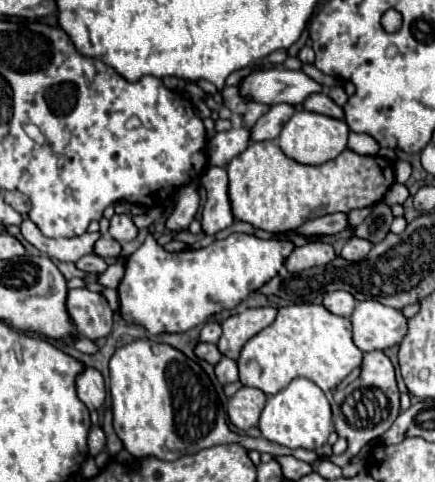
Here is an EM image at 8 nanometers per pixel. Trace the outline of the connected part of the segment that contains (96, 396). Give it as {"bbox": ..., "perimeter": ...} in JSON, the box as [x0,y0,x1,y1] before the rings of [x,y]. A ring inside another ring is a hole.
{"bbox":[77,368,105,410],"perimeter":[[[87,368],[79,378],[77,378],[77,394],[81,398],[81,402],[89,408],[89,410],[97,410],[103,406],[105,402],[105,382],[103,376],[95,370],[95,368]]]}

